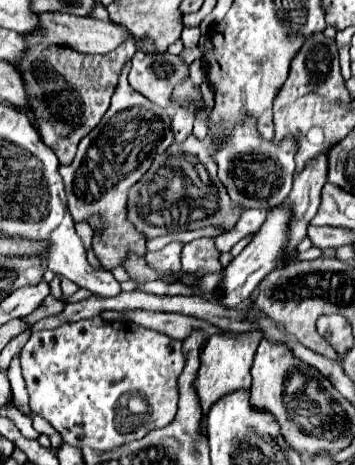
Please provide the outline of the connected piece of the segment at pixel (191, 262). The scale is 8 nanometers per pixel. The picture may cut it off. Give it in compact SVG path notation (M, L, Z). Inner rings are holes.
M196 239L186 243L182 249L182 269L188 273L196 273L198 277L206 273L222 271L220 251L214 245L214 239Z

